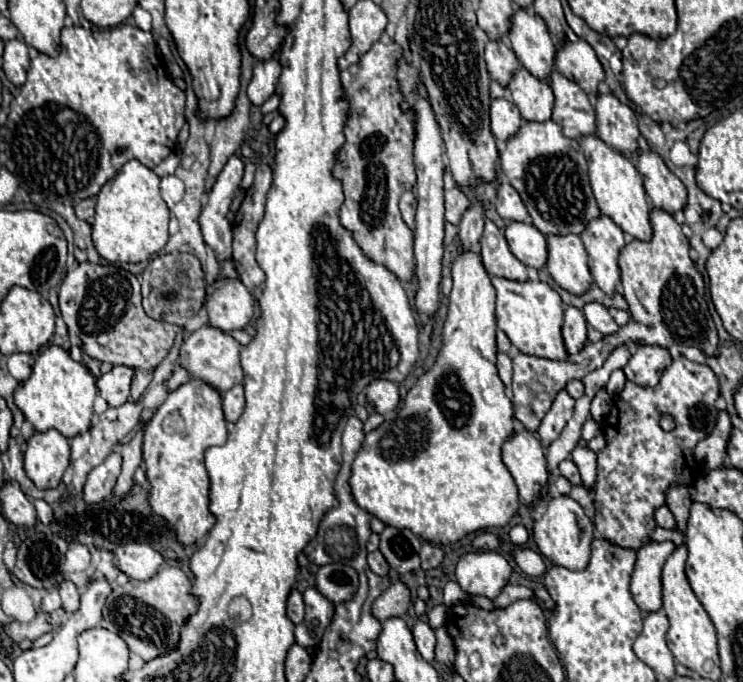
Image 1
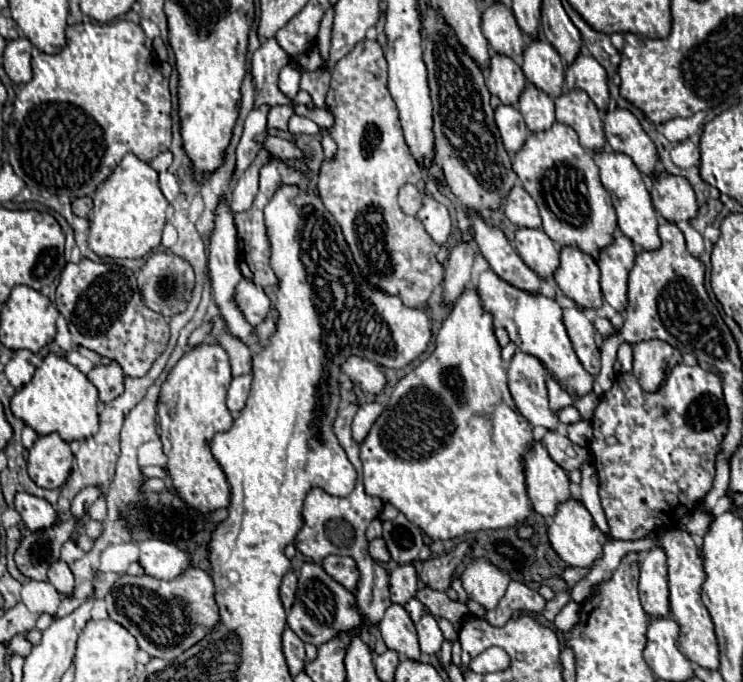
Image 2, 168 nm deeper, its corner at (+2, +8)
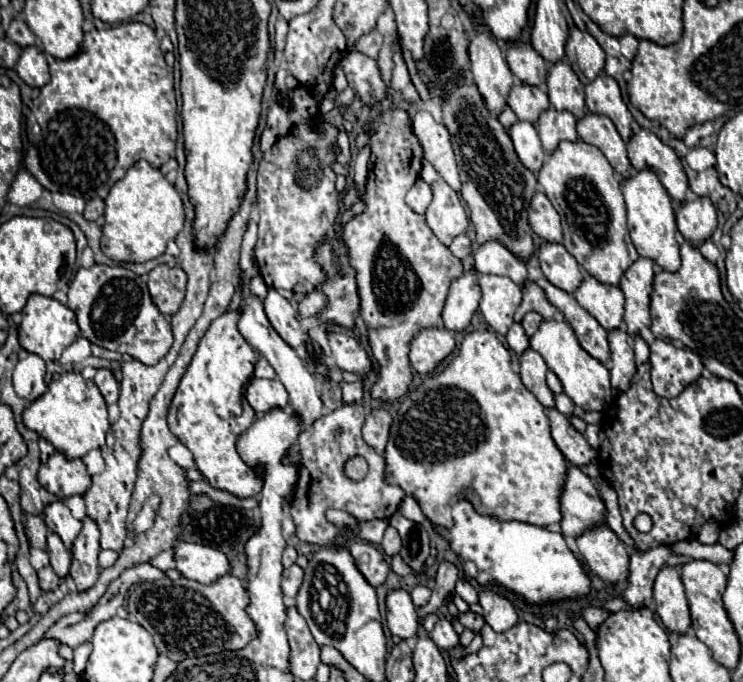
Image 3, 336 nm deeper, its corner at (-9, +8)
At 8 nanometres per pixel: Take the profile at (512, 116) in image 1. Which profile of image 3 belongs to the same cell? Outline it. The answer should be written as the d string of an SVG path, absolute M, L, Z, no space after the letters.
M518 120L512 128L510 128L510 138L514 142L516 154L522 160L522 164L536 172L536 168L540 168L540 164L544 162L544 148L540 144L536 126L532 122L522 122Z

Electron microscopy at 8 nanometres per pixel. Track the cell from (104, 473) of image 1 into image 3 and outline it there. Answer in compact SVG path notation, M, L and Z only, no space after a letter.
M86 516L82 520L82 530L78 538L74 540L74 550L72 550L72 572L70 576L76 582L78 590L90 588L96 582L96 576L100 572L98 566L98 552L100 552L100 530L96 520Z

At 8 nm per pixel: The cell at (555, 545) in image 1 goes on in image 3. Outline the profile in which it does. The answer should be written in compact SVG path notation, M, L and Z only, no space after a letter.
M606 524L588 528L576 544L590 570L602 580L618 584L628 576L628 550Z

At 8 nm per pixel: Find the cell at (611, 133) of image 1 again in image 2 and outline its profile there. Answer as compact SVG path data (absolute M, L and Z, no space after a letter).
M615 108L605 112L603 124L609 146L615 152L627 154L643 174L653 178L659 156L653 140L645 134L639 120L629 110Z

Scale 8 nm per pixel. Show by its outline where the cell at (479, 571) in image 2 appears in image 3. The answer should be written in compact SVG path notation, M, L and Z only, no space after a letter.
M484 588L480 592L480 606L484 608L486 624L490 624L496 632L504 632L518 622L518 614L512 602L490 588Z

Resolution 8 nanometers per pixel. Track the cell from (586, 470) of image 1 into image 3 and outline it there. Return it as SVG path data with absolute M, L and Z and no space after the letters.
M656 546L648 552L630 550L630 568L626 578L626 588L622 588L622 600L632 606L646 606L652 598L652 584L658 570L668 564L674 566L689 559L675 554L670 546Z

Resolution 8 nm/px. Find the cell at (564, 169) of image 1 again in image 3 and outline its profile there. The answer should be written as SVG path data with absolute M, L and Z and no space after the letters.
M564 140L548 154L542 168L536 172L538 184L562 218L564 248L576 262L600 282L618 284L624 268L638 258L626 224L626 204L620 192L620 182L614 178L614 168L606 156L584 140Z

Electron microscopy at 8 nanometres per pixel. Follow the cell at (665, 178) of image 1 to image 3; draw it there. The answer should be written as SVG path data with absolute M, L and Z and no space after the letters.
M698 196L692 202L680 202L674 206L674 214L680 234L694 246L708 240L716 228L716 208L708 196Z

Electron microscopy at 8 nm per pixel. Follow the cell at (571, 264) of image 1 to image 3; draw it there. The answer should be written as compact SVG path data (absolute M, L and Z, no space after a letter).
M588 274L576 288L574 298L588 310L606 330L614 330L622 324L624 314L624 294L618 286L604 284L592 274Z

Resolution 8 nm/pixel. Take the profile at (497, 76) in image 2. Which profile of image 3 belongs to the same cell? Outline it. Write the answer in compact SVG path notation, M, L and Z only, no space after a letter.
M516 82L508 94L508 106L516 112L518 120L528 120L536 124L540 112L550 106L550 100L540 86Z

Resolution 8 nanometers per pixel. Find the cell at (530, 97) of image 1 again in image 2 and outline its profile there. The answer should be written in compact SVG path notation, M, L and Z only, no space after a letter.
M527 84L525 92L521 94L521 100L517 104L517 110L523 114L525 124L531 132L549 130L555 124L553 98L549 98L545 92L537 90L533 84Z

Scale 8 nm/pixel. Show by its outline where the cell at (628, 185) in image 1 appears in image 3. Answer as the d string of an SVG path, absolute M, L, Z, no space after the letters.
M632 170L628 178L622 178L622 194L628 206L628 230L640 256L648 256L662 270L676 272L680 268L680 254L676 242L676 220L672 200L652 170Z

